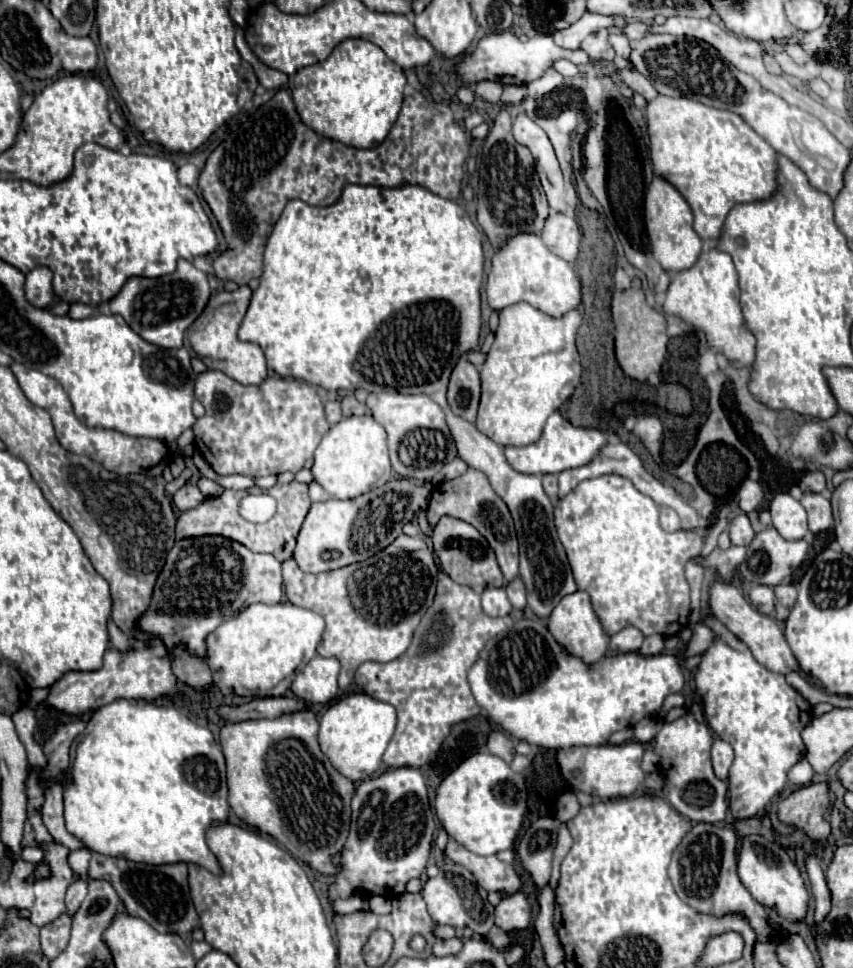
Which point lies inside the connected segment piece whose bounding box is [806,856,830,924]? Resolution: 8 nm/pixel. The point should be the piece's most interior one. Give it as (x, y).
(821, 893)

